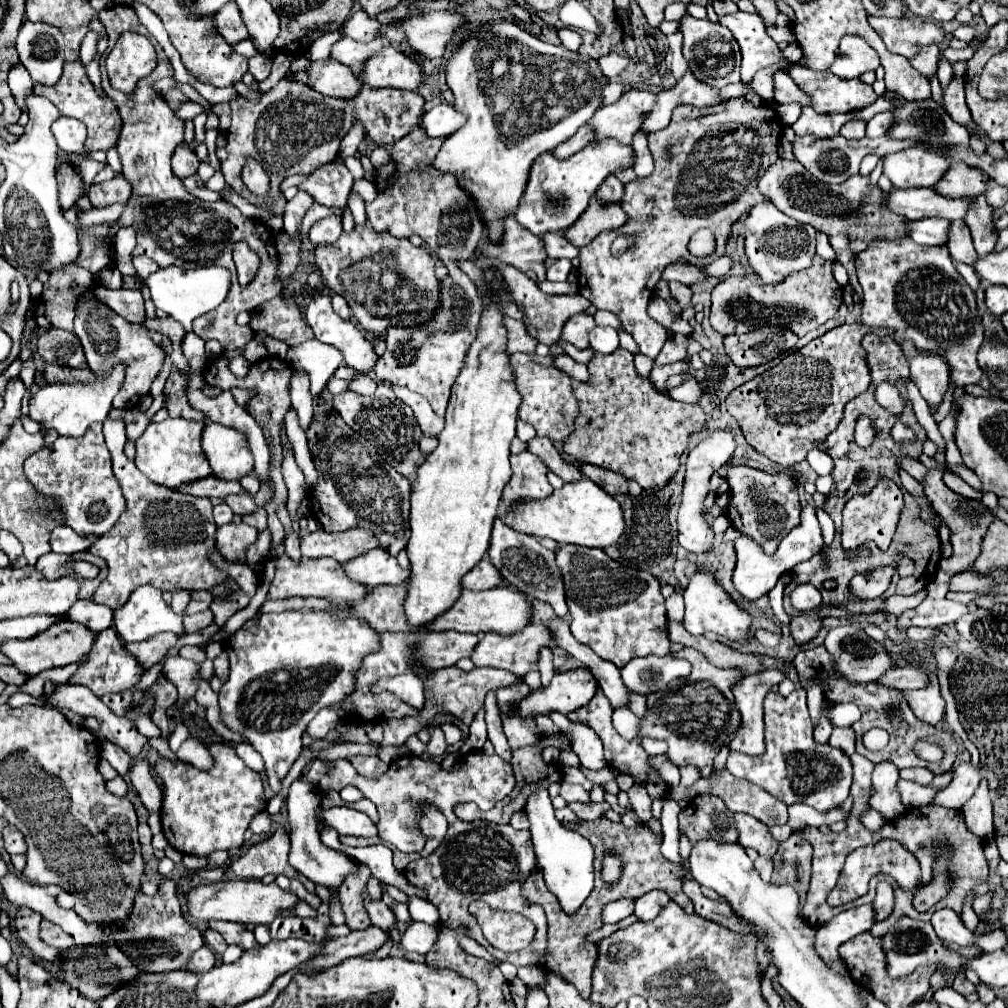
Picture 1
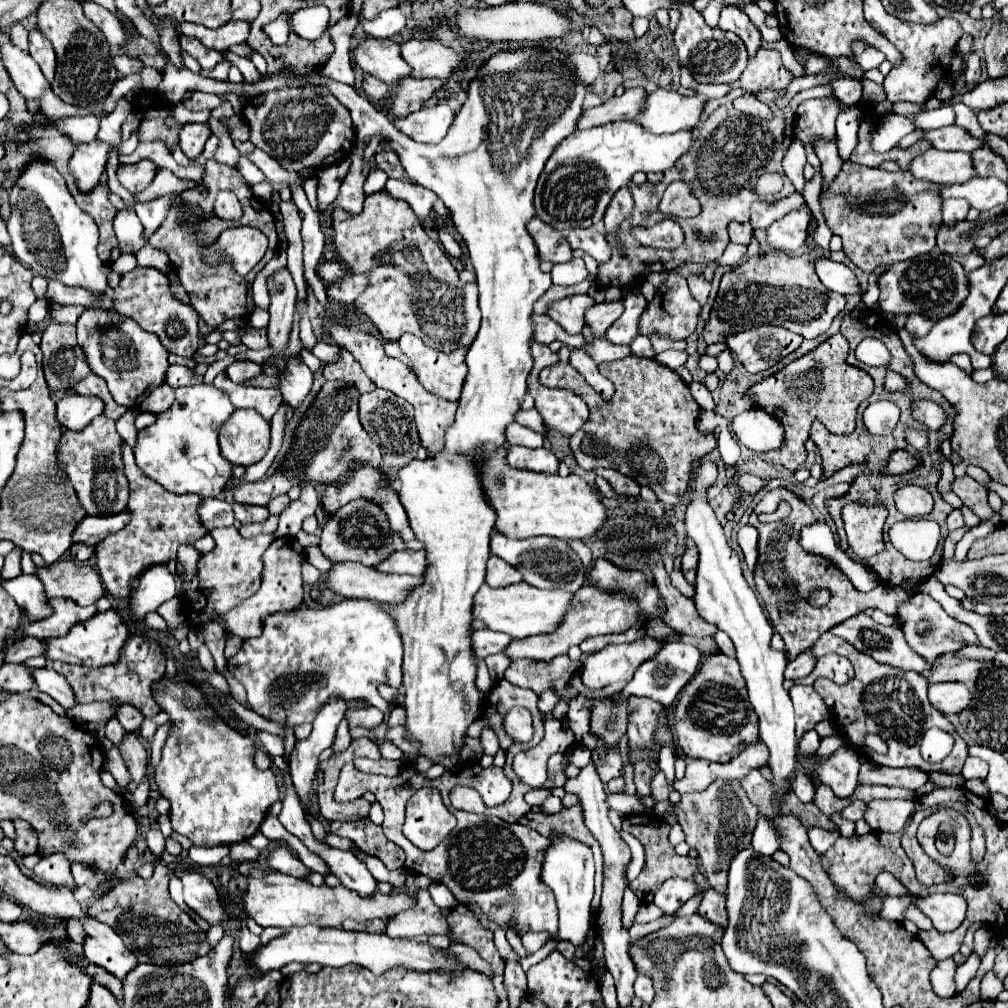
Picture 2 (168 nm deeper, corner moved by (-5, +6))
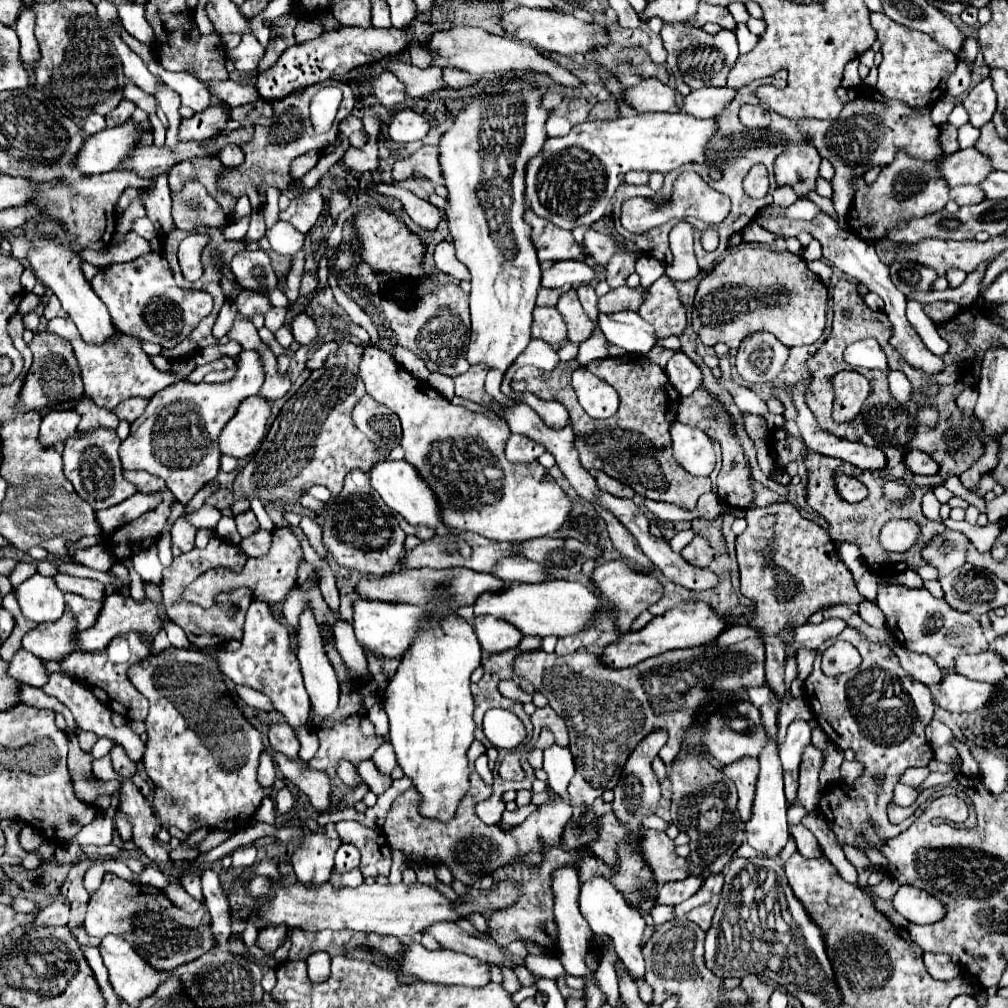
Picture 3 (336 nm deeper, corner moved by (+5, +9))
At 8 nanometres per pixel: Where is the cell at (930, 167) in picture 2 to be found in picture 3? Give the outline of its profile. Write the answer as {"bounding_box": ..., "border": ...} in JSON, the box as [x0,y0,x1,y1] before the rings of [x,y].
{"bounding_box":[940,148,994,186],"border":[[[966,148],[942,158],[940,172],[950,186],[960,186],[984,182],[994,168],[990,158],[980,154],[976,148]]]}

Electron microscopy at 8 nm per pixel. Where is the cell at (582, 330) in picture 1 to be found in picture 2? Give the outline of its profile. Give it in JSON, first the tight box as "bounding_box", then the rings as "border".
{"bounding_box":[586,301,624,339],"border":[[[622,301],[596,303],[594,307],[590,307],[588,313],[586,313],[586,327],[590,327],[594,339],[604,337],[606,329],[622,315],[622,311],[624,311]]]}

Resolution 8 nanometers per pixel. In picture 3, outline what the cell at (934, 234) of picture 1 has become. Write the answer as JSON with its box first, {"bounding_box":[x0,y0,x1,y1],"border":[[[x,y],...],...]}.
{"bounding_box":[950,186,986,206],"border":[[[956,186],[950,190],[950,198],[958,206],[966,206],[966,204],[982,202],[986,198],[986,194],[982,194],[982,188],[978,188],[978,186]]]}

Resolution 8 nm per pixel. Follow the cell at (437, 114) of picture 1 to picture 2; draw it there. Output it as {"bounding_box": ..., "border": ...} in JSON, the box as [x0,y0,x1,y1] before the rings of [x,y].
{"bounding_box":[394,103,454,143],"border":[[[438,103],[434,107],[424,107],[416,113],[410,113],[404,119],[396,119],[394,125],[414,141],[436,143],[448,133],[452,121],[454,111],[448,105]]]}

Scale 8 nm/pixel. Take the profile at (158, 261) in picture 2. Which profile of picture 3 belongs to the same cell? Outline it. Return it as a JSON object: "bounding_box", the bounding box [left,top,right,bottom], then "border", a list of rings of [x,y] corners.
{"bounding_box":[80,232,150,268],"border":[[[128,232],[126,240],[122,242],[122,246],[110,246],[102,252],[94,252],[94,250],[82,250],[80,258],[96,268],[104,268],[116,262],[130,262],[142,254],[150,252],[150,244],[148,240],[144,240],[142,236],[138,236],[136,232]]]}

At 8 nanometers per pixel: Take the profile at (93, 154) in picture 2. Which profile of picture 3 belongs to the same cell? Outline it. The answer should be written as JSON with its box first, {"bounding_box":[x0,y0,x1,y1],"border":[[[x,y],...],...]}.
{"bounding_box":[74,122,144,174],"border":[[[124,122],[114,128],[106,128],[86,138],[84,148],[78,152],[74,164],[84,174],[104,174],[120,166],[132,150],[138,148],[144,128],[140,124]]]}

